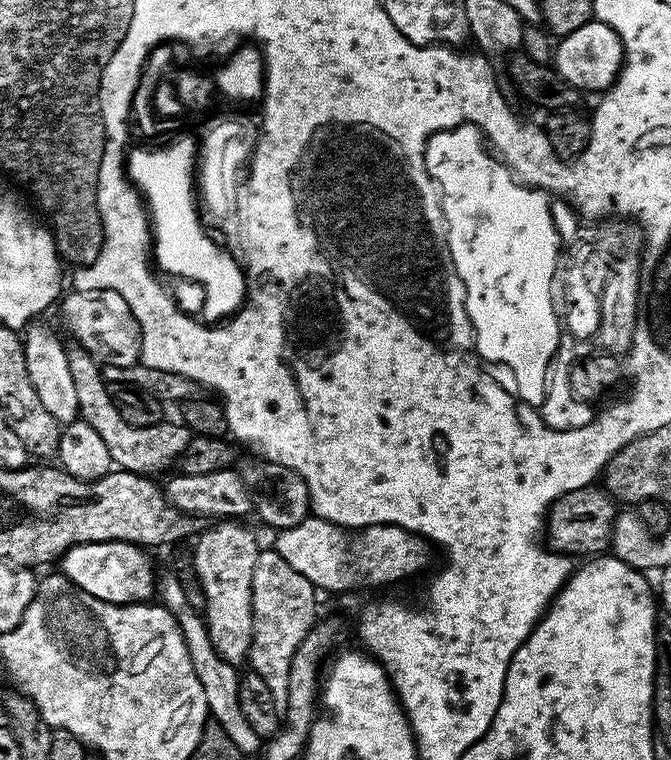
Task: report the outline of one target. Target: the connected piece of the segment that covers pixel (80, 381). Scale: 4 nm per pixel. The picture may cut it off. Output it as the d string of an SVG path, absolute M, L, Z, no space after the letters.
M72 346L68 348L70 375L74 377L74 387L78 393L79 419L85 420L94 431L106 442L106 450L110 450L110 458L117 469L125 472L156 474L179 461L182 450L186 450L190 432L183 423L167 424L161 422L151 428L136 428L128 424L126 418L118 410L112 398L109 385L101 376L101 365L84 348Z

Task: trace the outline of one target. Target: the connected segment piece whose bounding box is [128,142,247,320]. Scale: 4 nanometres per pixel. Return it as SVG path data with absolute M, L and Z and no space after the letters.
M181 142L177 145L163 149L154 149L148 154L133 155L133 159L128 163L128 173L137 189L144 195L152 223L152 252L154 260L166 272L178 278L182 274L194 276L197 280L202 280L208 294L208 304L205 309L209 317L223 320L237 311L243 303L247 293L247 279L243 268L233 258L232 254L224 249L218 242L212 240L209 233L199 229L195 224L195 215L192 213L191 203L189 203L189 181L187 171L190 168L190 160L193 155L193 148L188 142Z

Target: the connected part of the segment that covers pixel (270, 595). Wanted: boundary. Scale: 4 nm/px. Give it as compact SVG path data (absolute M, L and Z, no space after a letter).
M261 550L258 554L258 562L254 562L254 578L252 579L252 645L248 647L247 663L251 671L266 682L266 687L270 690L274 698L274 706L284 709L288 704L288 687L290 686L290 666L294 662L294 654L298 646L306 638L306 634L311 630L313 624L317 623L316 616L316 596L317 589L294 566L289 566L286 561L274 550Z

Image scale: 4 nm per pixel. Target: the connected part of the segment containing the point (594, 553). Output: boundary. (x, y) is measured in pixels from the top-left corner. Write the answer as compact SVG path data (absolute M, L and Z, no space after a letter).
M589 486L579 488L570 494L562 494L549 508L546 517L546 544L554 552L559 552L569 558L584 556L580 558L595 558L609 551L612 542L612 531L616 521L618 504L613 497L609 496L607 491L600 486Z

